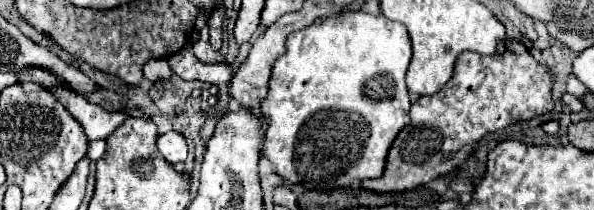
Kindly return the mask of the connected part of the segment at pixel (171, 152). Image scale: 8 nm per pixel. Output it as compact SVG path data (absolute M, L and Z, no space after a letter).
M169 131L165 135L159 135L157 139L157 149L159 153L171 163L179 163L179 161L185 161L187 159L187 143L185 143L185 137L175 133L175 131Z

